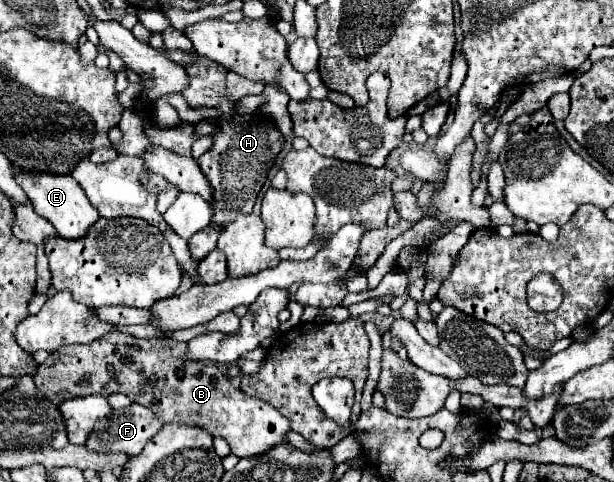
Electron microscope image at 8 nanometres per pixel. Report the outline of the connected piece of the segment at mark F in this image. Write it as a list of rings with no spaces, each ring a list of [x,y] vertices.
[[[133,402],[129,408],[113,410],[111,416],[99,420],[97,428],[93,428],[93,438],[89,436],[85,446],[93,452],[137,456],[161,428],[161,420],[149,408]]]

